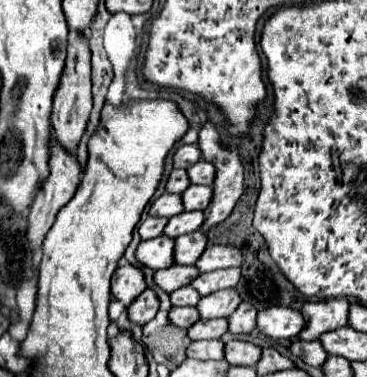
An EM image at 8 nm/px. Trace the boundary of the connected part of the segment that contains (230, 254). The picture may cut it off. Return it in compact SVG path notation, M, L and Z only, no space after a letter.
M207 244L203 256L199 256L195 266L199 268L199 272L211 272L219 268L239 266L241 262L243 262L241 250L233 246L225 246L225 244Z

